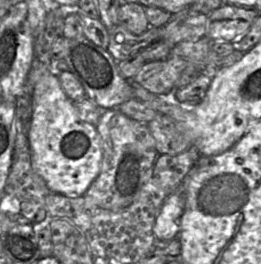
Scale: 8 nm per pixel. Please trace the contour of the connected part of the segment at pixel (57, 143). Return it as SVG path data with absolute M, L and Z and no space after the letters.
M46 69L34 87L29 145L34 171L55 193L84 196L100 172L102 147L97 128L79 117L74 102L63 91L59 77L50 69Z

